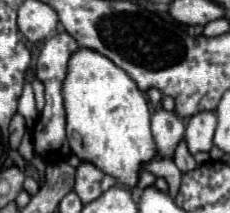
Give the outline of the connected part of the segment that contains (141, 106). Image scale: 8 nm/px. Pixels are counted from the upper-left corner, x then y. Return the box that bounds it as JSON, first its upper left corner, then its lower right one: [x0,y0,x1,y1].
[62,48,156,188]

